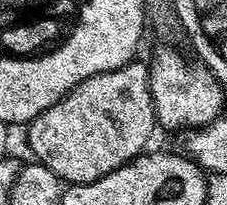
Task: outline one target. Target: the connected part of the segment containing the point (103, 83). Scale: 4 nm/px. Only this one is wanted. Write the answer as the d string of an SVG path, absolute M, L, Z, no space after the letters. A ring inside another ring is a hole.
M131 61L119 69L87 77L87 81L68 91L58 103L51 105L51 109L35 117L27 127L29 147L33 150L32 158L44 167L49 167L58 179L72 185L95 181L142 154L150 146L149 138L152 137L153 127L156 128L158 122L149 88L148 66L144 62L137 62Z

